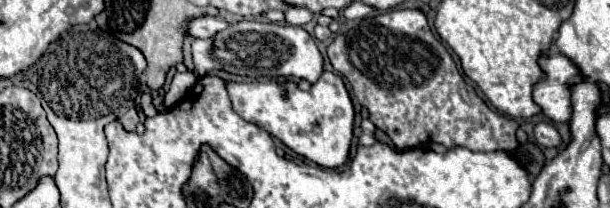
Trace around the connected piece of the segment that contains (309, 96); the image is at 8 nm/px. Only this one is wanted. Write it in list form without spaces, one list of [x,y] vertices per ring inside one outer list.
[[[323,73],[309,91],[301,91],[295,81],[233,83],[227,81],[233,111],[255,123],[269,135],[283,141],[291,151],[311,159],[321,167],[341,167],[349,157],[355,109],[345,83],[335,73]]]

